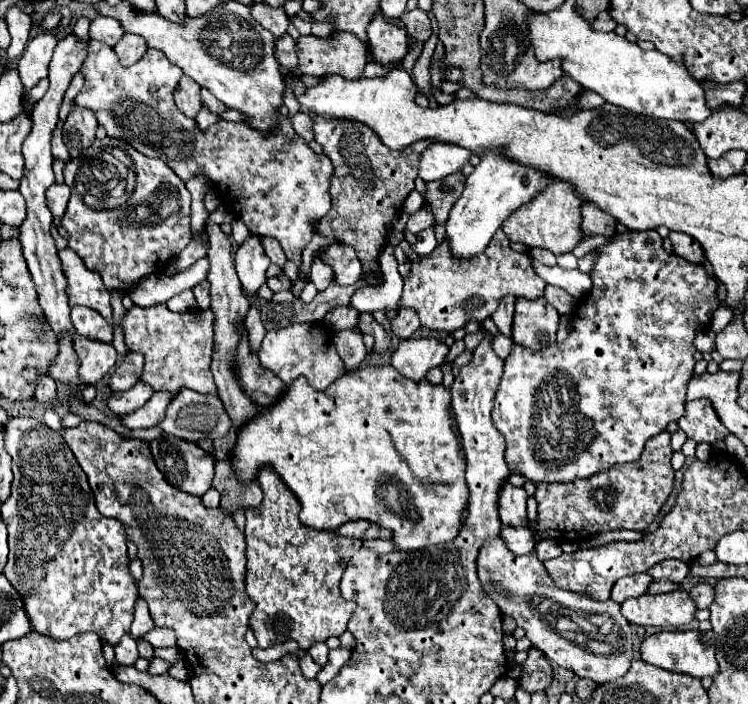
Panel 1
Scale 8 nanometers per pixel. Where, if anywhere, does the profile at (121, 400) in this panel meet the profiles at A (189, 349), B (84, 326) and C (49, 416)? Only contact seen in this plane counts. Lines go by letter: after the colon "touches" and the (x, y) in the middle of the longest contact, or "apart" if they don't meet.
A: touches (148, 384)
B: apart
C: apart

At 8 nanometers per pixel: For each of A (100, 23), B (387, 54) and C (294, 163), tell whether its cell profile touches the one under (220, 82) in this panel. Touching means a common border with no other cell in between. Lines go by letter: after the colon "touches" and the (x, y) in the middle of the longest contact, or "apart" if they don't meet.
A: touches (114, 18)
B: apart
C: touches (167, 59)

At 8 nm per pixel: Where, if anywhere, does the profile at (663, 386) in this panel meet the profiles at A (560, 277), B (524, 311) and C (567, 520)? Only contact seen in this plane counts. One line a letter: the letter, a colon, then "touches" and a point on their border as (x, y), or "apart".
A: touches (591, 288)
B: touches (532, 348)
C: touches (605, 469)

